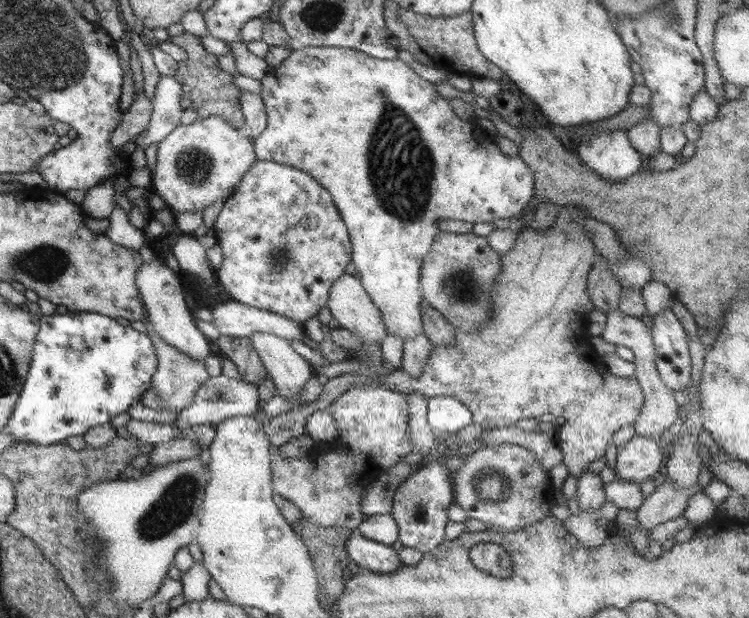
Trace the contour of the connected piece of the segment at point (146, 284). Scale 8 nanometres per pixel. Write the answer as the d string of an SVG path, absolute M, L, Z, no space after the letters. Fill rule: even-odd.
M155 257L148 262L143 262L137 268L135 280L141 301L147 310L146 320L153 324L154 332L182 353L204 361L210 355L211 340L197 327L184 299L180 280L174 271Z

